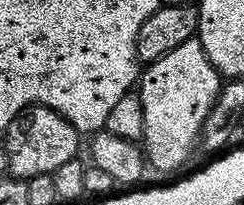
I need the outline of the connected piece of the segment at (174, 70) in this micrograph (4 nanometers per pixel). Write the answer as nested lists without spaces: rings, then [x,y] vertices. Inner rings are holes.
[[[196,37],[184,41],[184,45],[176,45],[172,53],[164,53],[164,57],[145,64],[136,93],[140,97],[140,105],[144,105],[144,133],[141,142],[151,168],[154,166],[158,171],[174,171],[189,157],[190,150],[199,142],[202,126],[222,84],[218,71],[204,53],[204,45]]]

